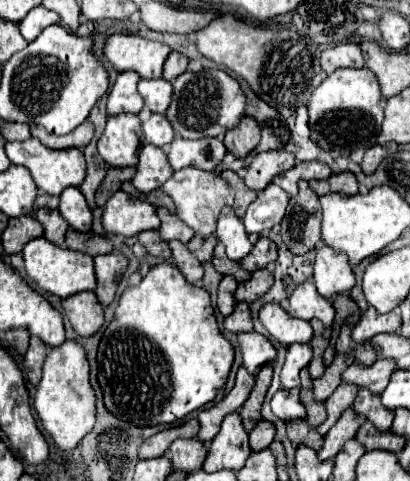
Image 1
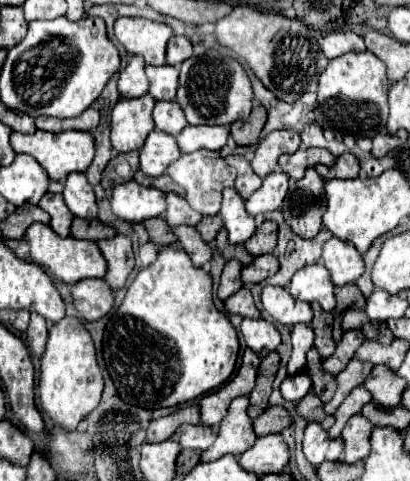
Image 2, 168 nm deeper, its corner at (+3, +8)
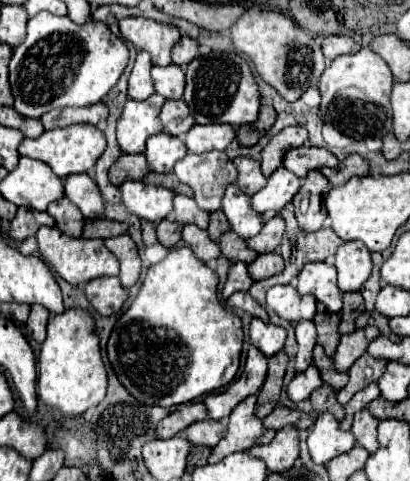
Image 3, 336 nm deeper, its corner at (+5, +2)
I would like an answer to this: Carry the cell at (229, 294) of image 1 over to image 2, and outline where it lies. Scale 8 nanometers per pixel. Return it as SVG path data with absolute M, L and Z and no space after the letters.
M229 260L223 268L223 274L221 274L221 282L219 282L219 290L217 290L217 296L219 300L227 300L229 296L233 296L243 284L241 284L241 262L237 260Z

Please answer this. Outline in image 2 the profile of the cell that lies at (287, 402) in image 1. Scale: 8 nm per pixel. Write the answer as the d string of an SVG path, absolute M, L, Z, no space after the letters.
M299 372L297 376L287 376L281 382L281 396L289 402L303 400L311 390L311 378L305 372Z

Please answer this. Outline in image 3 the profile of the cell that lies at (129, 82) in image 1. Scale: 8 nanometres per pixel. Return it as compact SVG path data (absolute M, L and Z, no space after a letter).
M139 52L129 76L129 98L147 100L155 92L151 80L151 66L151 56L147 52Z

